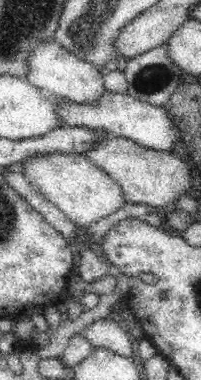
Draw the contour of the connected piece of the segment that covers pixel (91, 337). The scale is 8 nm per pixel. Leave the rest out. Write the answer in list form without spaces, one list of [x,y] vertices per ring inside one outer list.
[[[106,319],[93,322],[81,332],[84,332],[92,346],[107,348],[117,355],[131,357],[133,347],[137,346],[137,342],[131,341],[130,335],[121,326]]]

